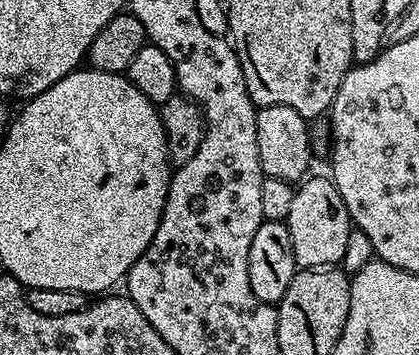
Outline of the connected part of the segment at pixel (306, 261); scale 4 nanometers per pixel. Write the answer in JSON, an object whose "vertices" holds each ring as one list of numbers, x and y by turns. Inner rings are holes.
{"vertices":[[326,175,314,176,307,176,295,188,292,211,288,211,285,220,292,235,295,262,304,269,334,267,345,262,348,233,352,228,350,212,348,207,344,207,344,199,340,199,340,191,336,191,333,180]]}

